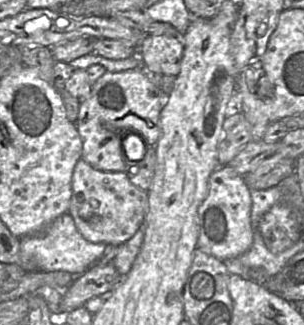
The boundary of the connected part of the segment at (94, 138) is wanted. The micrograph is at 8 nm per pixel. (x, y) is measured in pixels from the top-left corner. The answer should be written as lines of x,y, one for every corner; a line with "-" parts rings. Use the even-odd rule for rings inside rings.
139,68
106,71
92,84
90,95
80,103
76,125
83,142
82,159
102,171
128,171
121,132
127,132
124,138
136,132
147,147
156,145
161,137
162,93

